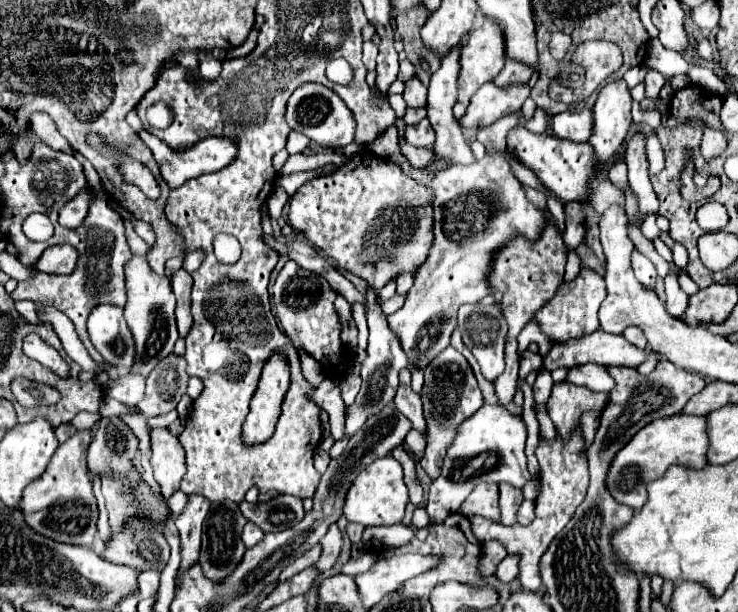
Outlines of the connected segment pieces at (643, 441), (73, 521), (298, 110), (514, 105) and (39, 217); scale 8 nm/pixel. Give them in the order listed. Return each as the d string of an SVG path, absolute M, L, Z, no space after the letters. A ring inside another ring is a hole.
M677 414L671 416L669 420L653 420L653 424L641 428L641 432L637 432L637 436L633 436L633 440L629 440L629 444L621 448L617 456L611 460L605 486L619 504L637 510L641 508L641 504L645 504L645 484L649 480L655 480L673 464L695 468L695 470L703 468L705 448L707 448L707 436L705 436L703 416L699 418L699 416Z
M91 430L75 432L65 444L57 448L47 470L41 478L33 480L19 502L25 516L25 524L45 538L63 544L91 546L97 532L97 500L93 496L93 484L87 470L87 448L91 444Z
M311 82L301 84L287 102L285 120L291 126L291 130L305 134L323 148L339 148L353 142L353 132L355 132L353 114L349 112L349 108L345 108L345 102L333 90L321 84L311 84Z
M489 82L481 86L477 94L471 96L467 112L457 122L461 128L485 128L501 116L519 110L527 98L529 86L497 88Z
M31 214L23 224L23 232L31 240L49 240L53 236L53 224L43 214Z

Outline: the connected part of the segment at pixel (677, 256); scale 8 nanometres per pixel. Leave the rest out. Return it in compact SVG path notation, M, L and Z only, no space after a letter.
M661 234L661 240L669 246L669 250L673 252L673 262L679 266L679 268L685 268L687 266L687 250L683 244L677 244L669 234Z

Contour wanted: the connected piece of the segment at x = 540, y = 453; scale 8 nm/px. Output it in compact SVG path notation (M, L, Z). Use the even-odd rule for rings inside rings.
M577 424L573 436L565 442L561 436L555 440L547 442L545 438L539 436L539 446L535 450L535 456L541 466L541 476L539 476L539 496L535 500L535 520L529 526L515 524L504 526L493 520L485 518L473 518L471 528L477 540L489 542L495 540L503 544L509 556L517 554L519 556L519 582L525 590L537 592L541 588L541 576L539 576L539 558L545 554L549 542L565 528L565 524L573 518L577 506L585 500L587 486L589 486L589 468L587 468L587 456L585 452L585 440L581 432L581 424Z

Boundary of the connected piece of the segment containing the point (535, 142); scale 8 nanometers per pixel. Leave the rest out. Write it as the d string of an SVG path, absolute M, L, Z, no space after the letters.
M517 126L509 132L507 148L563 202L581 200L587 192L587 180L593 176L597 168L597 164L593 164L593 152L589 152L589 146L585 142L573 144L569 140L557 140L555 136L549 136L549 134L533 134L523 126Z

